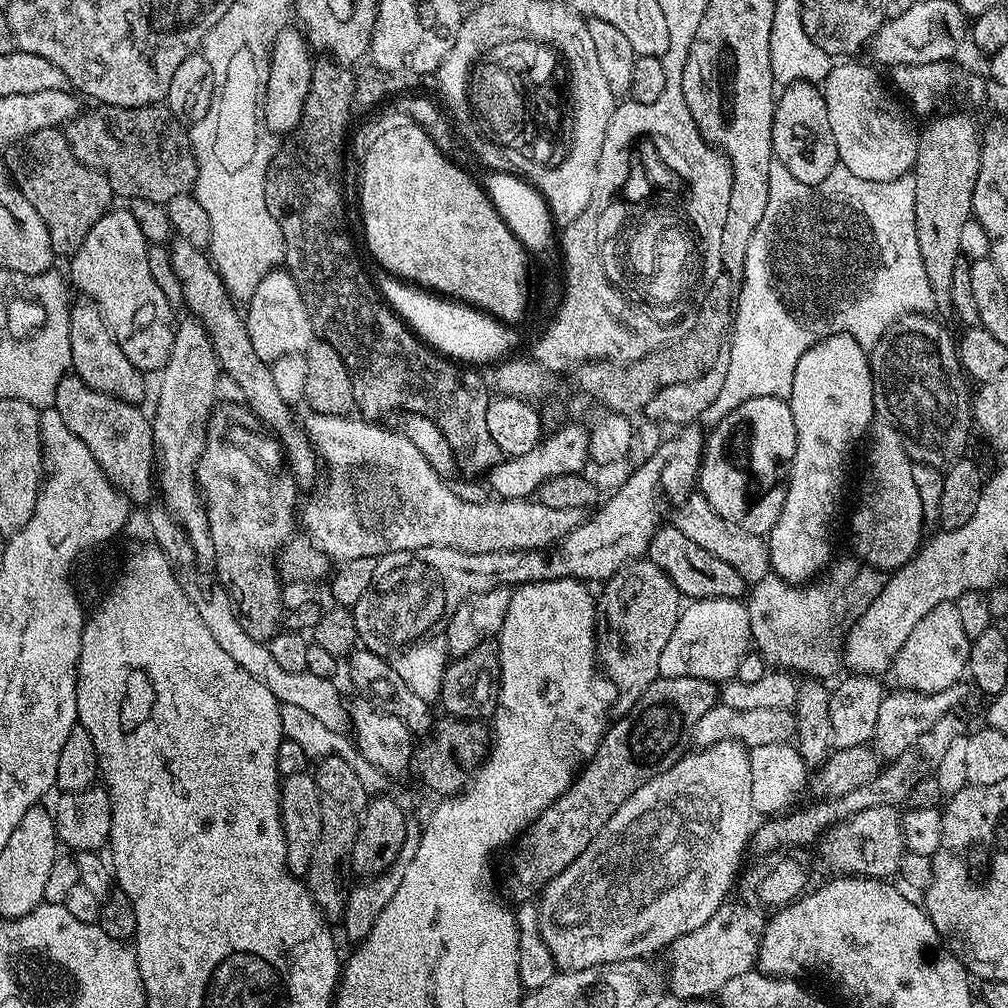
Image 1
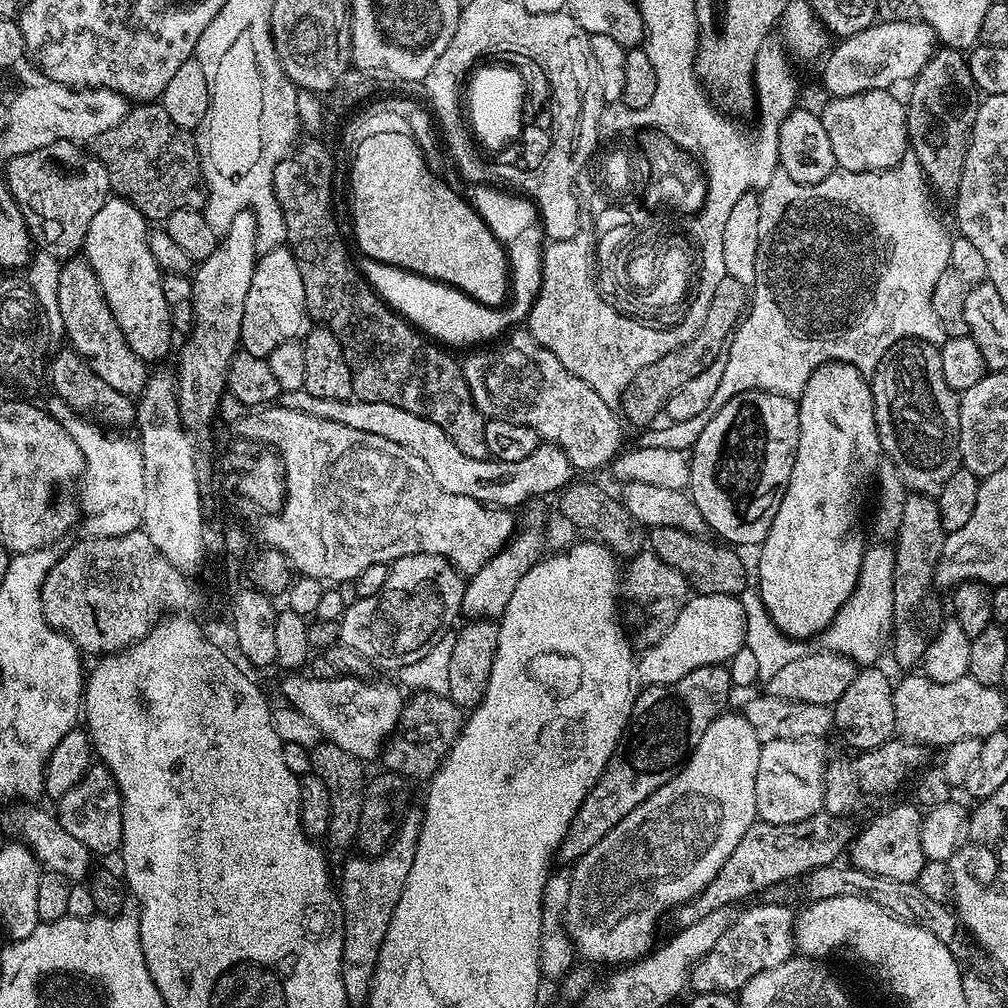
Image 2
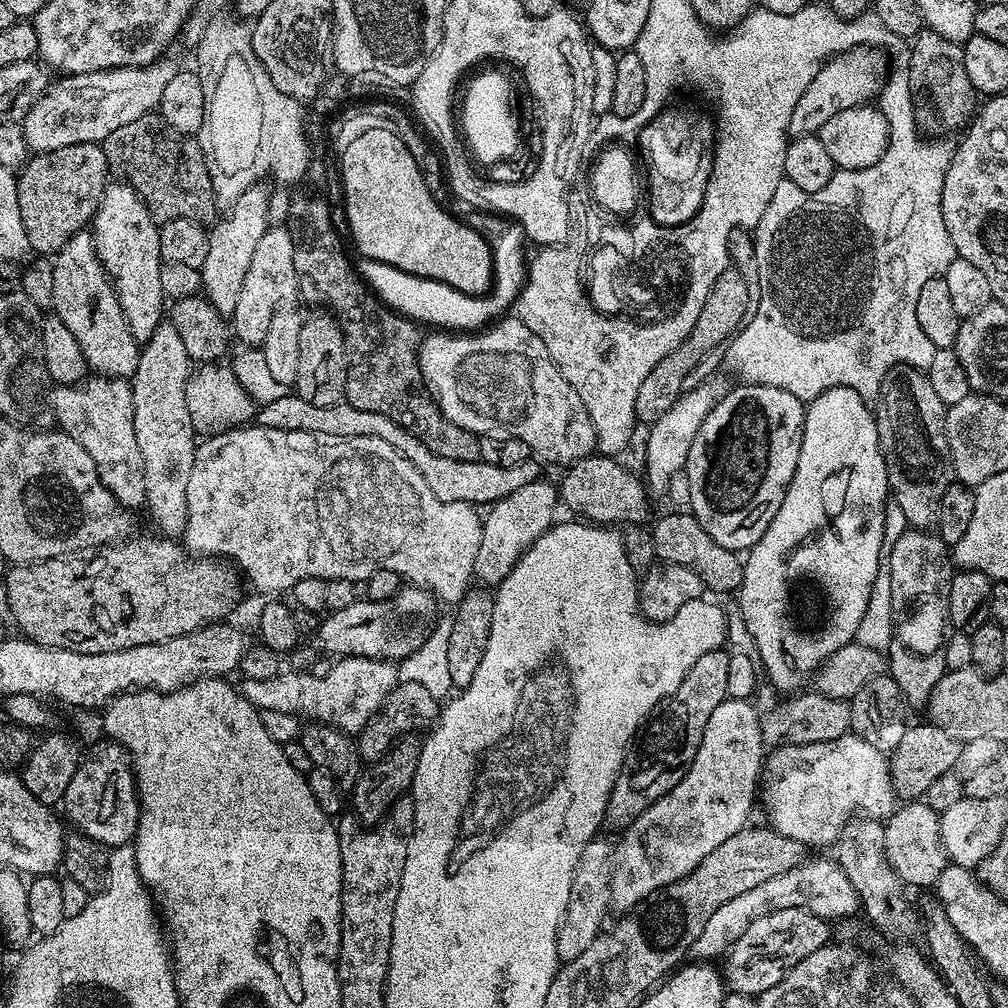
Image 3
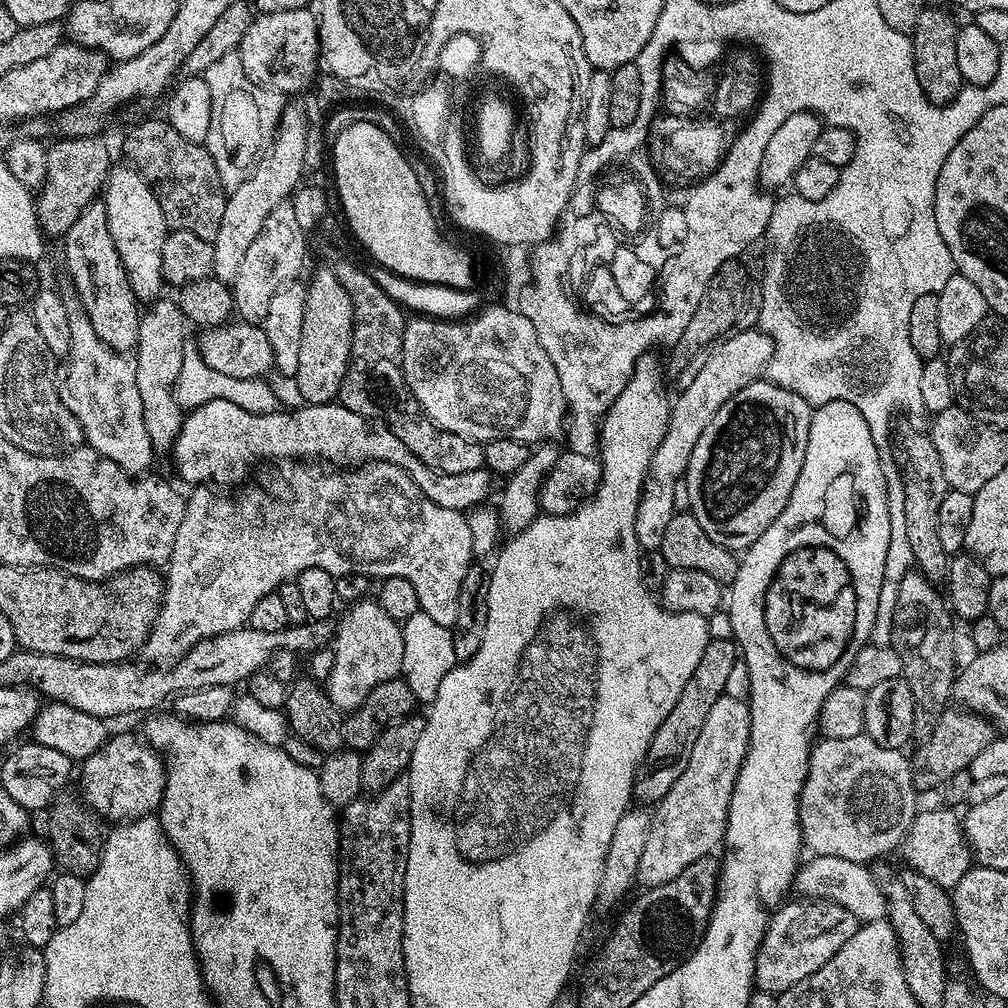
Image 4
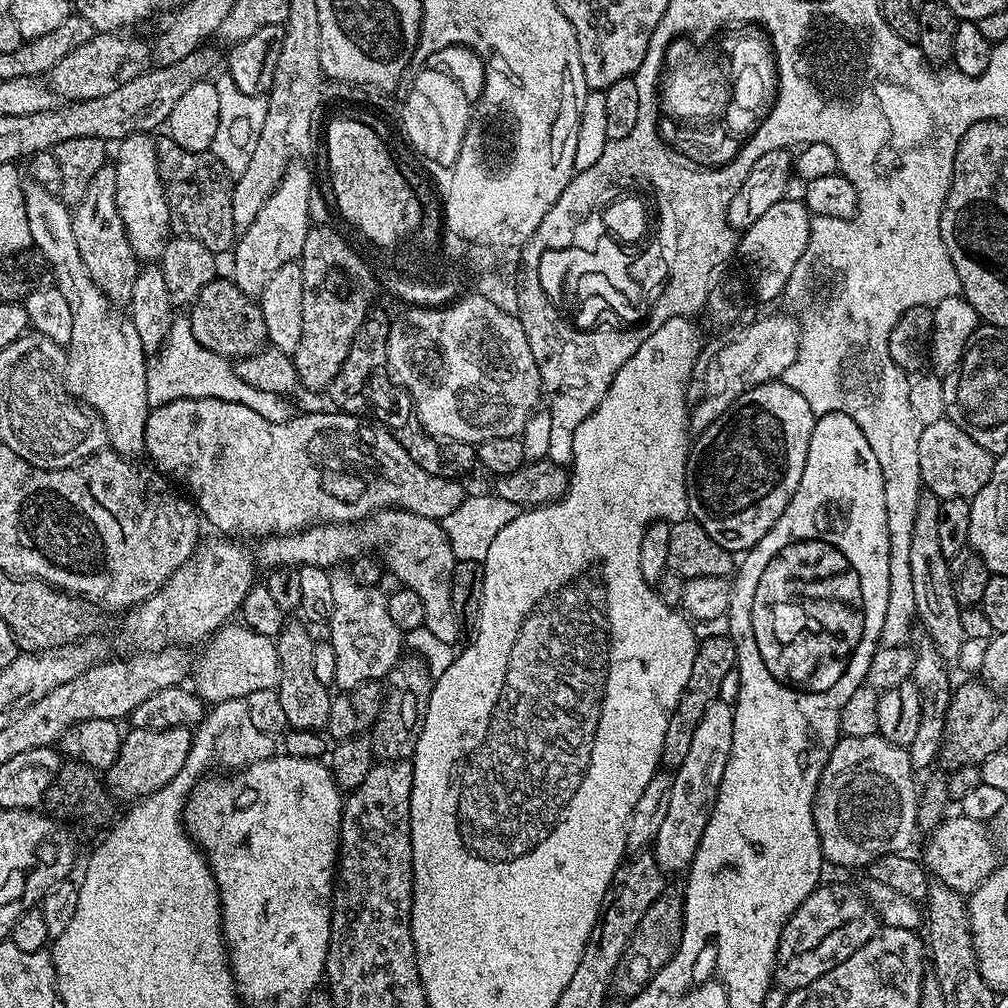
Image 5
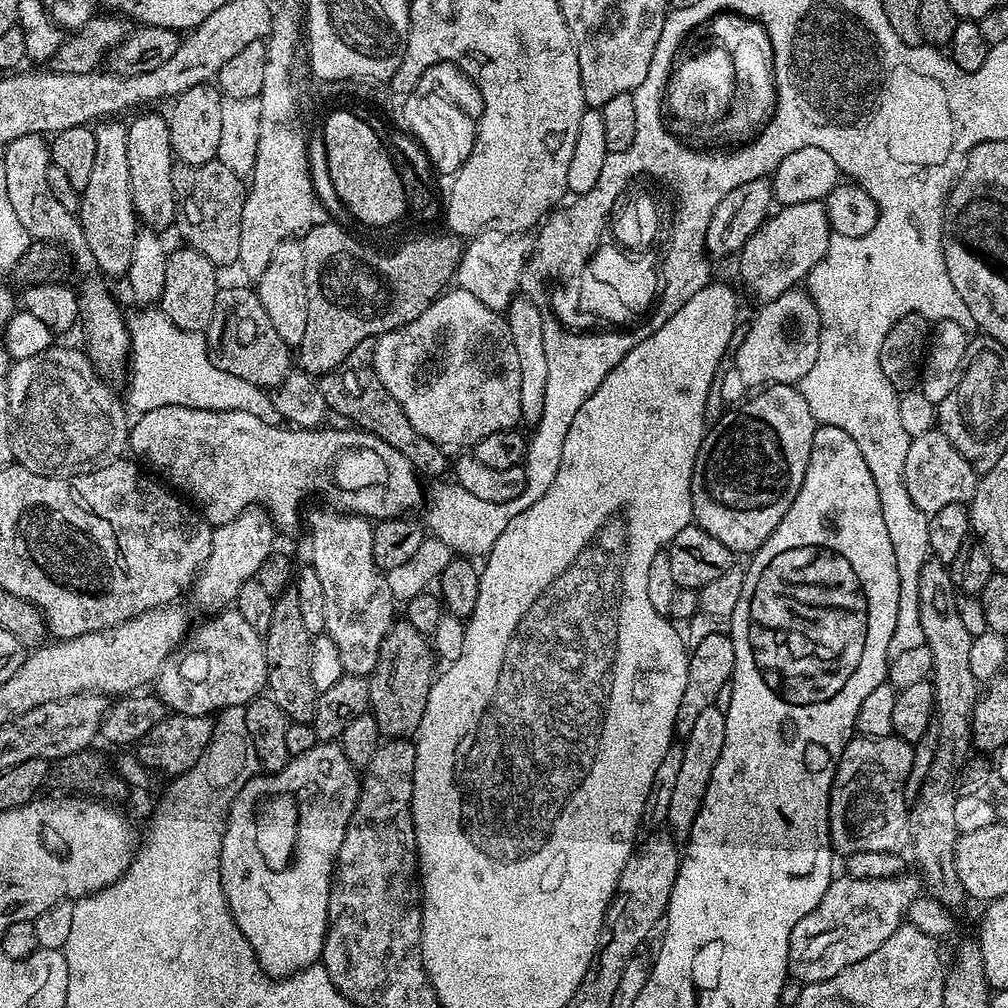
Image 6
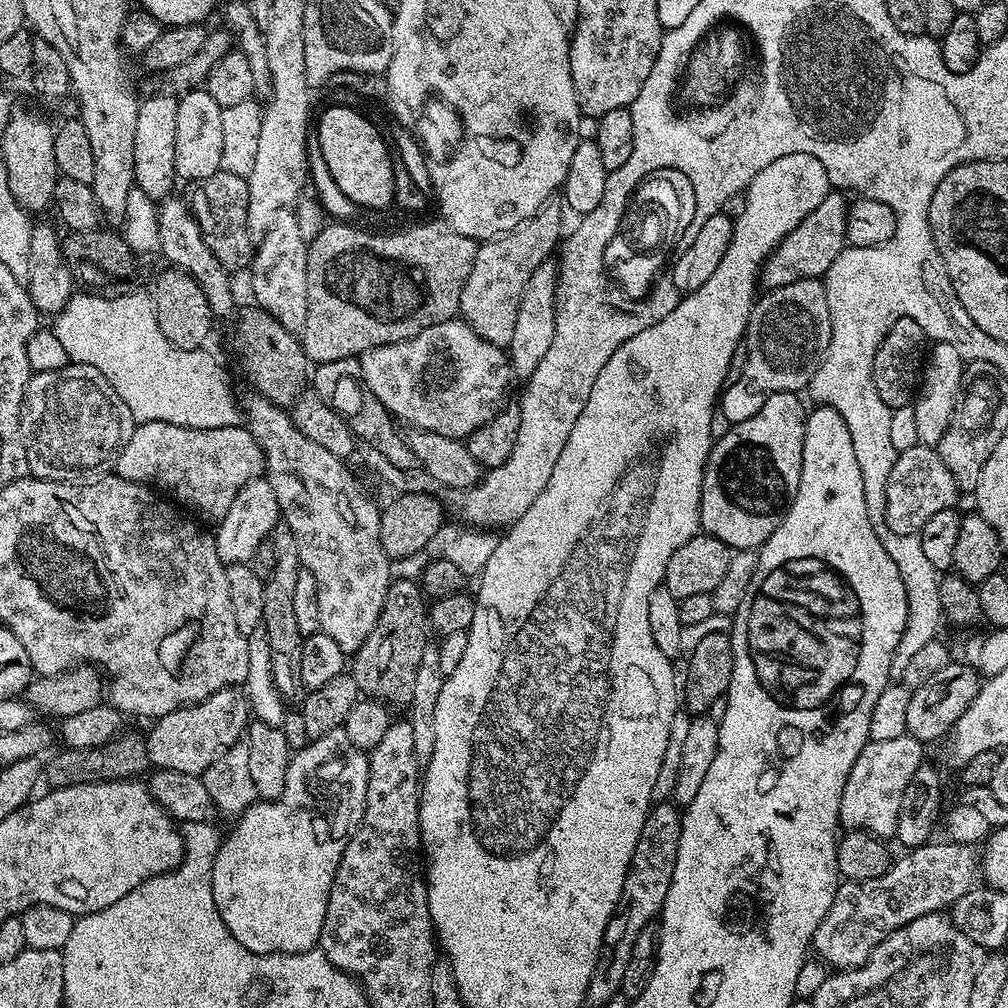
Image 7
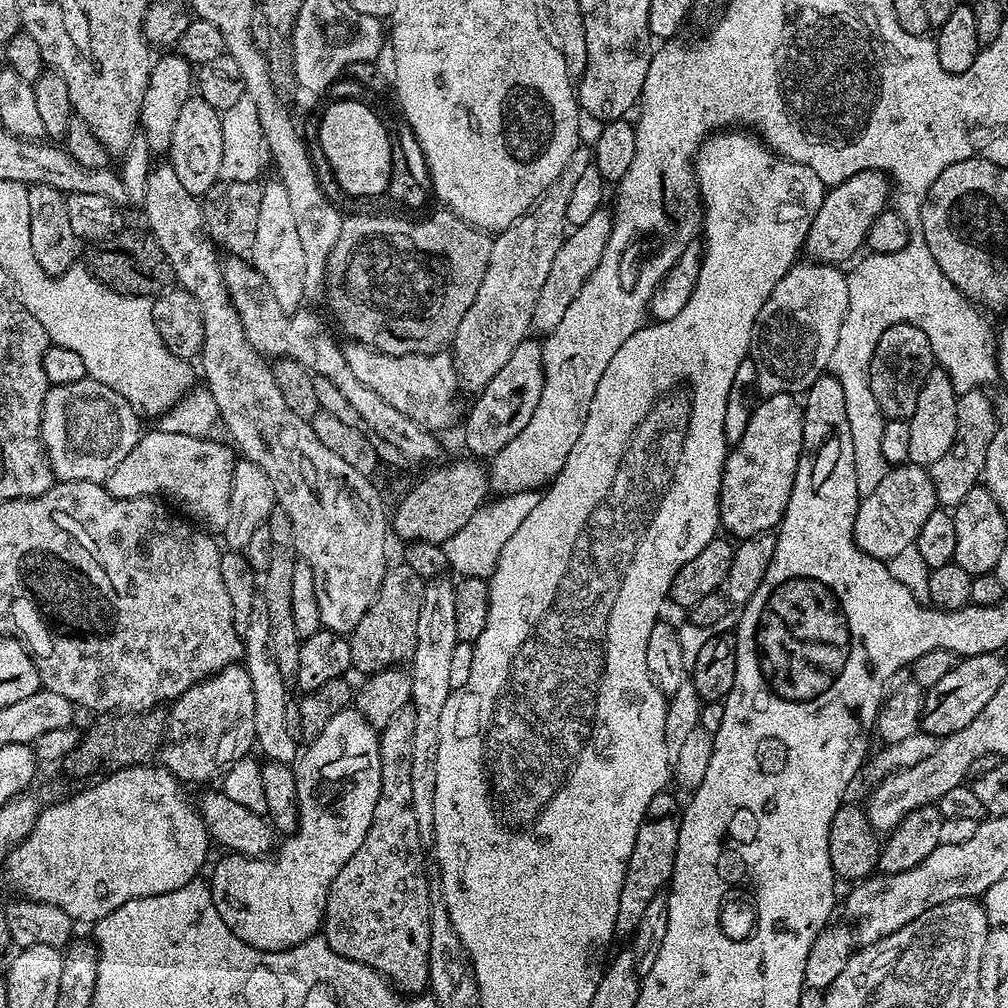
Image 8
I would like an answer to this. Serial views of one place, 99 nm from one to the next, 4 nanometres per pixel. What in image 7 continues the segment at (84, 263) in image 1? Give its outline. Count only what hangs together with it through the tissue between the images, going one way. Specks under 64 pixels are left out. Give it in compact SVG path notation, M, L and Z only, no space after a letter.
M175 95L144 96L138 110L138 123L134 134L135 187L145 191L147 197L163 202L173 195L172 187L178 184L174 166L174 137L178 122L178 99Z

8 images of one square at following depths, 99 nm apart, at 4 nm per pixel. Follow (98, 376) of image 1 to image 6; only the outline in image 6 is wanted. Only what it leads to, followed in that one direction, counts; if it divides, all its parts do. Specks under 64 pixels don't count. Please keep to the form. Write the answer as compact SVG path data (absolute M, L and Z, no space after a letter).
M108 118L95 125L94 167L92 167L86 186L82 189L78 215L82 226L82 234L86 234L86 246L90 246L90 254L94 254L96 268L99 271L104 271L105 274L103 273L103 275L105 277L120 276L120 278L124 278L127 277L130 270L130 257L134 254L138 217L132 205L132 195L130 194L130 161L126 154L128 124L124 122L119 124L118 121L119 119L116 118Z

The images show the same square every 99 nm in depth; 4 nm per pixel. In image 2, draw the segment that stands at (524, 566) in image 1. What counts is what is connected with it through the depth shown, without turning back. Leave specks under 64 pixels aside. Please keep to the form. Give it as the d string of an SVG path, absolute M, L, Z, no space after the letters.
M410 554L406 558L398 558L392 561L388 569L388 577L378 590L378 594L361 596L353 599L345 607L344 615L340 617L339 643L350 646L350 650L358 650L362 658L366 658L369 665L380 668L408 668L419 665L420 659L427 652L433 651L432 643L436 640L436 635L443 628L448 628L452 624L452 615L460 612L460 603L466 580L456 567L446 558L435 556L434 554Z

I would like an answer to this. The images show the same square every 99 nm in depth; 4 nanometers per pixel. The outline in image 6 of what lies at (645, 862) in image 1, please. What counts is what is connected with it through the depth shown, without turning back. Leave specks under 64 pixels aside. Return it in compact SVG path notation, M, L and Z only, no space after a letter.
M718 706L702 710L694 722L694 730L683 737L682 766L678 769L678 779L670 794L670 810L666 821L667 827L677 837L687 837L694 826L694 818L698 818L698 810L702 810L702 798L706 798L706 786L710 786L714 765L718 763L718 754L722 754L722 746L726 743L726 718L724 711Z

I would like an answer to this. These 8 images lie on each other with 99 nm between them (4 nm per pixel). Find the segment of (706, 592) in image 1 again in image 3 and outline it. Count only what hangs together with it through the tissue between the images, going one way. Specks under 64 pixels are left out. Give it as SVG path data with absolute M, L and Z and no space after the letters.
M672 511L676 512L662 517L650 528L657 561L686 566L686 570L694 570L694 574L698 574L698 578L709 593L735 593L744 577L744 560L737 553L726 550L726 546L718 546L718 542L714 542L710 534L706 534L706 530L696 521L691 511Z

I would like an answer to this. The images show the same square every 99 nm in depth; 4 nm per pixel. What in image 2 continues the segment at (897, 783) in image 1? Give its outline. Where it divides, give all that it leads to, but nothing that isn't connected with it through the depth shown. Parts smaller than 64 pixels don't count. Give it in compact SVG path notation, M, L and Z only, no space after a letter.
M821 810L802 822L771 824L760 820L752 824L750 830L742 834L742 842L734 846L734 854L722 862L722 870L714 874L711 882L694 899L675 909L677 925L680 928L694 926L698 918L706 918L706 914L714 910L735 905L735 900L744 900L763 888L772 888L794 876L801 877L818 866L837 863L854 839L854 828L844 823L848 823L845 817Z

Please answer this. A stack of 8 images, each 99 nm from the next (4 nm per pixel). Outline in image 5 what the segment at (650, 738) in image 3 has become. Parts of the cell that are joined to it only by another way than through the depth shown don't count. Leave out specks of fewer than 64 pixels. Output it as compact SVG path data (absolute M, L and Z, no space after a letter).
M728 636L710 637L697 643L694 666L690 669L690 682L686 682L686 690L674 714L670 714L670 726L666 726L666 742L660 756L661 765L665 769L675 770L682 766L682 762L686 762L686 754L690 754L690 745L694 742L694 730L698 730L698 722L702 722L706 706L713 704L719 697L726 674L733 672L735 666L736 647Z

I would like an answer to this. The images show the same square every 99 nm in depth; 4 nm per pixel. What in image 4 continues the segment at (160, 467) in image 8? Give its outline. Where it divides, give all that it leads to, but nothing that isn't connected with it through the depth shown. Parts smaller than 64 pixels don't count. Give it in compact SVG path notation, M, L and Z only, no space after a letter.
M215 400L206 402L202 406L191 409L185 415L178 438L170 449L170 457L176 463L182 479L188 486L212 486L216 484L239 485L244 475L248 472L248 464L256 464L259 460L292 460L295 456L317 456L320 460L329 460L329 465L340 466L343 460L356 460L352 462L371 462L385 460L394 466L398 466L412 479L438 506L446 506L450 510L458 510L467 513L469 510L483 505L484 500L492 492L493 473L487 468L469 470L467 474L440 474L433 468L427 468L398 438L393 432L383 426L373 426L365 417L354 414L350 409L342 407L339 402L331 404L304 404L293 412L277 410L270 414L250 414L242 410L234 402Z

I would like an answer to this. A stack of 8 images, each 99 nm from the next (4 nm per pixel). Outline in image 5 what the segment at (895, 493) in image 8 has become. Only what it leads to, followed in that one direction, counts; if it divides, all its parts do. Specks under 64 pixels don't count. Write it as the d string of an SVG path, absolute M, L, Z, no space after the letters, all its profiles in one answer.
M951 418L923 425L918 438L918 466L923 487L941 500L955 496L974 497L992 473L993 453L978 446L970 438L967 427L955 424Z

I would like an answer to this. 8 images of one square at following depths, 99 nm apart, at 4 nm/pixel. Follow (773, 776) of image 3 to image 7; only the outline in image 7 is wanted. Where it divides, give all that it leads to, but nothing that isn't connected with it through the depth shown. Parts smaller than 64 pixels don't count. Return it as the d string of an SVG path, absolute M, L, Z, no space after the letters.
M913 736L893 738L890 742L869 740L858 754L840 803L840 828L854 832L866 832L878 840L891 841L898 830L898 806L902 806L902 794L914 778L914 770L925 763L925 745Z

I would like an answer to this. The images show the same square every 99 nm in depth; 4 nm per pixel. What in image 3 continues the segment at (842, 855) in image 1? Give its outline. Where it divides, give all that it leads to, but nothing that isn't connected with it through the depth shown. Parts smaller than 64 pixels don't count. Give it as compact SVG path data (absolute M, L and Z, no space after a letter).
M908 802L900 807L887 817L883 825L884 853L905 885L924 888L920 890L931 889L946 863L939 838L940 817L930 805L923 802Z

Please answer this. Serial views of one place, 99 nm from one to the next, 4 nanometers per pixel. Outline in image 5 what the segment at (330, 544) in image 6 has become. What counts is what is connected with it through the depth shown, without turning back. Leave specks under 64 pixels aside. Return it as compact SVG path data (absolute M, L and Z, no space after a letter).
M344 570L331 573L334 614L327 621L326 629L332 635L329 636L330 643L334 646L334 659L338 661L335 687L351 690L363 684L383 681L387 677L388 672L402 659L402 634L390 619L385 589L380 586L358 586L351 574L340 571Z

